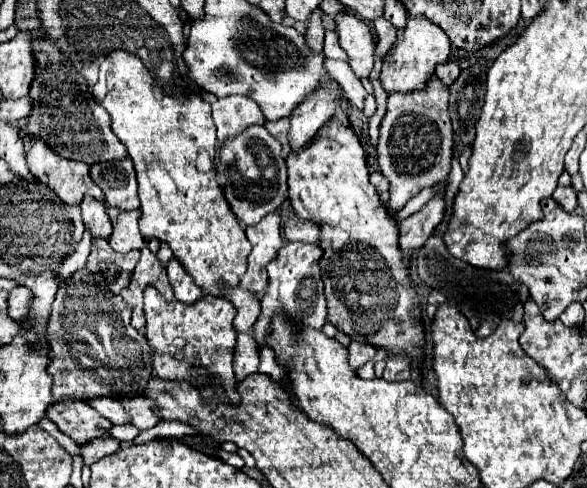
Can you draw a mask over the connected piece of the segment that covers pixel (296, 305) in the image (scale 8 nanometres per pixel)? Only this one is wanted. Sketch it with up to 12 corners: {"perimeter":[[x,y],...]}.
{"perimeter":[[287,242],[269,262],[253,326],[259,372],[289,386],[265,334],[283,308],[321,328],[327,306],[319,244]]}

